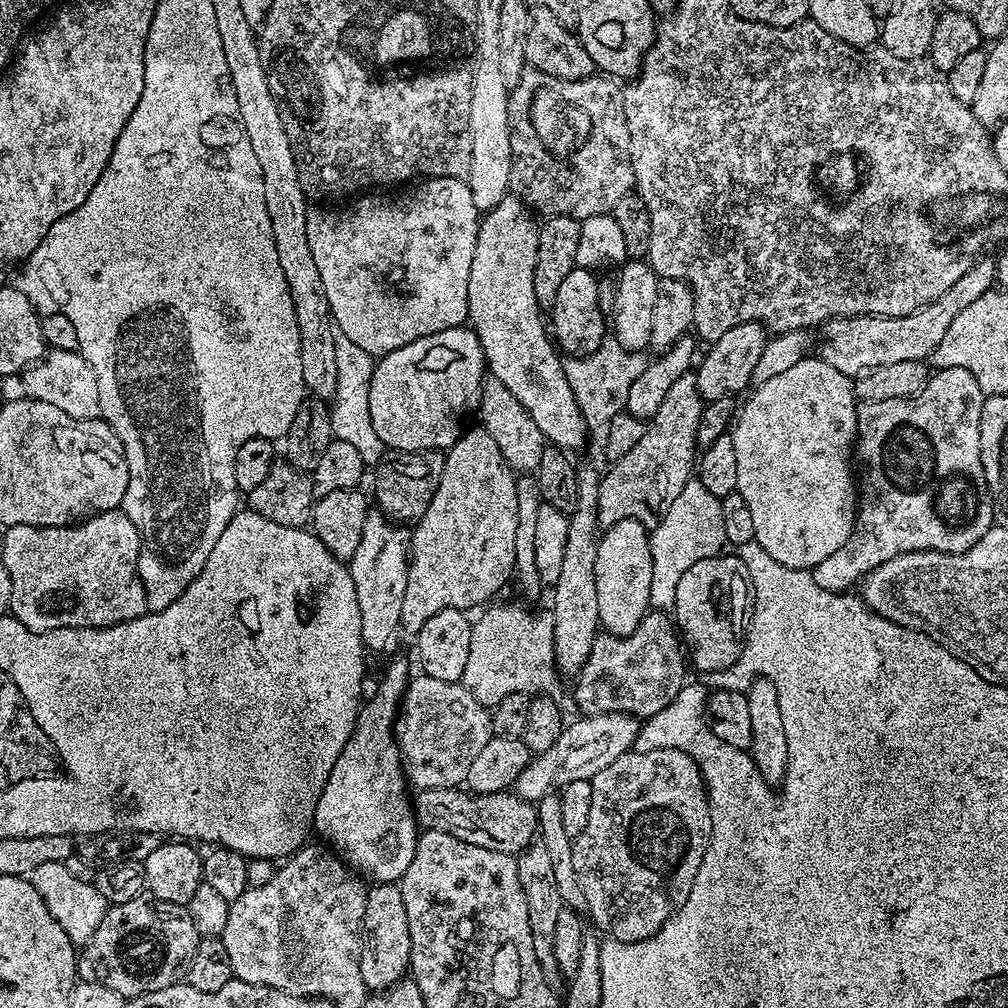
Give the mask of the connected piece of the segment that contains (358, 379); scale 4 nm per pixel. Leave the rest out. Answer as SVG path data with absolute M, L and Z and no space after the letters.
M337 331L338 342L338 386L336 395L330 401L332 410L332 434L335 439L350 442L362 454L365 466L375 466L384 457L385 447L370 416L370 388L376 360L362 346L354 346L346 334Z

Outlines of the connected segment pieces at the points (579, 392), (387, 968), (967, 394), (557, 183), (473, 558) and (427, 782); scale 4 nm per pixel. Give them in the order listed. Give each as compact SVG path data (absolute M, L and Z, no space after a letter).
M605 342L601 348L594 350L594 354L564 360L564 372L575 390L584 420L588 423L591 435L597 436L600 442L607 441L608 428L614 418L625 411L630 386L634 386L634 378L638 378L638 374L642 374L644 369L644 355L643 351L626 348L619 342Z
M373 883L368 888L364 932L362 982L366 982L369 993L372 994L382 992L385 988L393 988L409 975L412 966L410 922L406 922L406 902L402 902L399 883Z
M942 368L933 371L928 377L928 385L910 398L882 398L881 400L865 400L856 409L856 434L857 441L854 445L858 453L858 464L864 467L864 473L858 476L858 511L856 514L856 526L852 530L852 536L830 558L822 558L813 569L813 576L820 586L831 592L841 594L855 589L858 582L863 581L869 572L873 572L882 562L890 562L898 554L907 552L921 552L922 550L934 550L935 552L968 552L970 546L974 546L987 532L994 527L996 515L992 505L992 495L986 482L986 474L980 457L980 419L982 418L982 406L986 397L978 386L974 374L965 368Z
M525 67L520 81L511 85L508 94L508 121L510 122L510 150L512 151L512 182L511 191L515 193L528 206L529 209L541 212L541 217L569 216L575 220L583 221L591 216L606 216L611 213L622 198L626 198L636 188L636 174L632 165L630 154L630 130L626 126L626 114L624 113L624 94L615 79L604 74L593 74L581 80L567 80L566 78L554 78L554 74L546 74L537 68Z
M469 427L447 449L442 482L438 482L426 514L411 529L406 598L402 598L400 619L405 633L419 632L438 610L473 610L487 605L516 571L518 476L487 428L475 427Z
M423 674L411 677L398 720L398 743L413 789L463 785L474 758L493 735L489 709L463 683L442 682Z

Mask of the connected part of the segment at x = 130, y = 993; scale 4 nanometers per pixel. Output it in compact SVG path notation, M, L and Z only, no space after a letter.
M145 894L138 898L130 898L130 902L109 907L102 918L102 926L94 930L92 941L83 945L76 961L76 970L79 979L85 984L106 986L125 998L141 996L147 992L162 990L171 984L181 983L185 979L201 939L198 930L194 930L194 922L185 905L162 902L151 894Z

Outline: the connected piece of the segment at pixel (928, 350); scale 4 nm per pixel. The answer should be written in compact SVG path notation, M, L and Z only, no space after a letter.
M984 254L970 266L970 270L966 270L966 274L962 274L962 278L958 278L958 282L954 282L954 286L950 286L950 290L946 290L946 294L942 294L942 298L938 298L933 304L927 304L914 310L914 314L838 316L823 325L824 352L822 352L822 359L849 378L859 377L865 372L877 369L878 366L889 365L890 360L895 360L895 362L927 361L934 354L938 342L942 342L942 338L946 338L946 330L950 330L950 322L954 322L954 318L958 318L958 314L962 314L962 310L966 310L966 306L970 306L970 302L978 302L978 298L982 298L982 294L993 291L996 283L995 259L991 255L988 257L988 254Z

